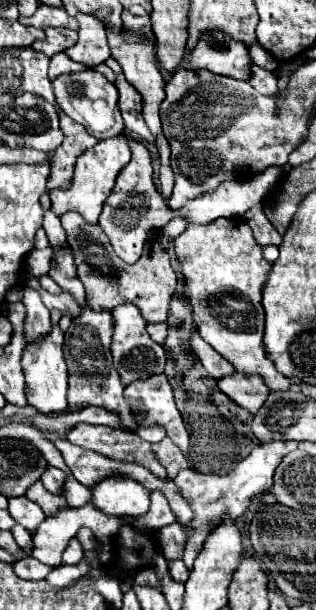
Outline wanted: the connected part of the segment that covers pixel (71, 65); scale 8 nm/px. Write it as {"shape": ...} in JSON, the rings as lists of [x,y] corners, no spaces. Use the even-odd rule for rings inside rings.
{"shape":[[[58,53],[50,61],[50,79],[58,77],[62,73],[74,73],[74,71],[84,71],[84,69],[86,69],[86,65],[72,61],[66,53]]]}

